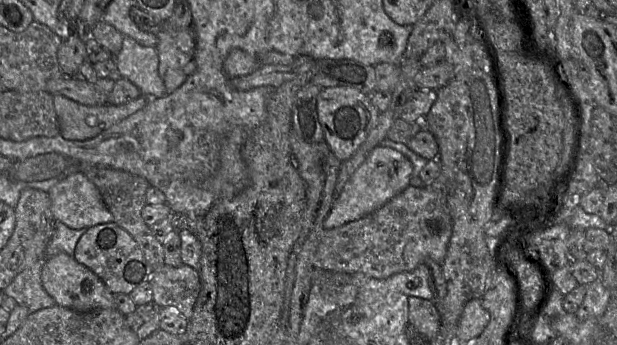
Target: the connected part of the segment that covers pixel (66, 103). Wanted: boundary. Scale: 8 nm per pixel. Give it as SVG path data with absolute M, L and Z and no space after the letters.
M53 95L53 104L59 123L59 134L66 140L83 141L122 121L146 106L149 98L141 95L122 105L105 103L87 106L63 95Z

